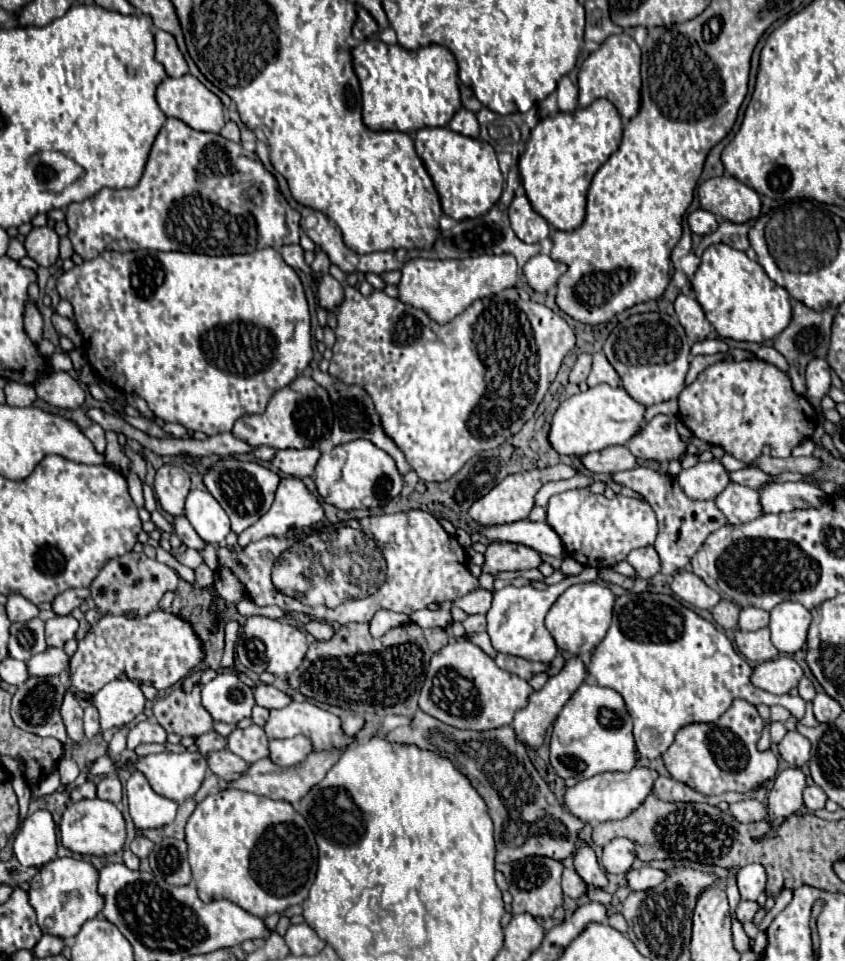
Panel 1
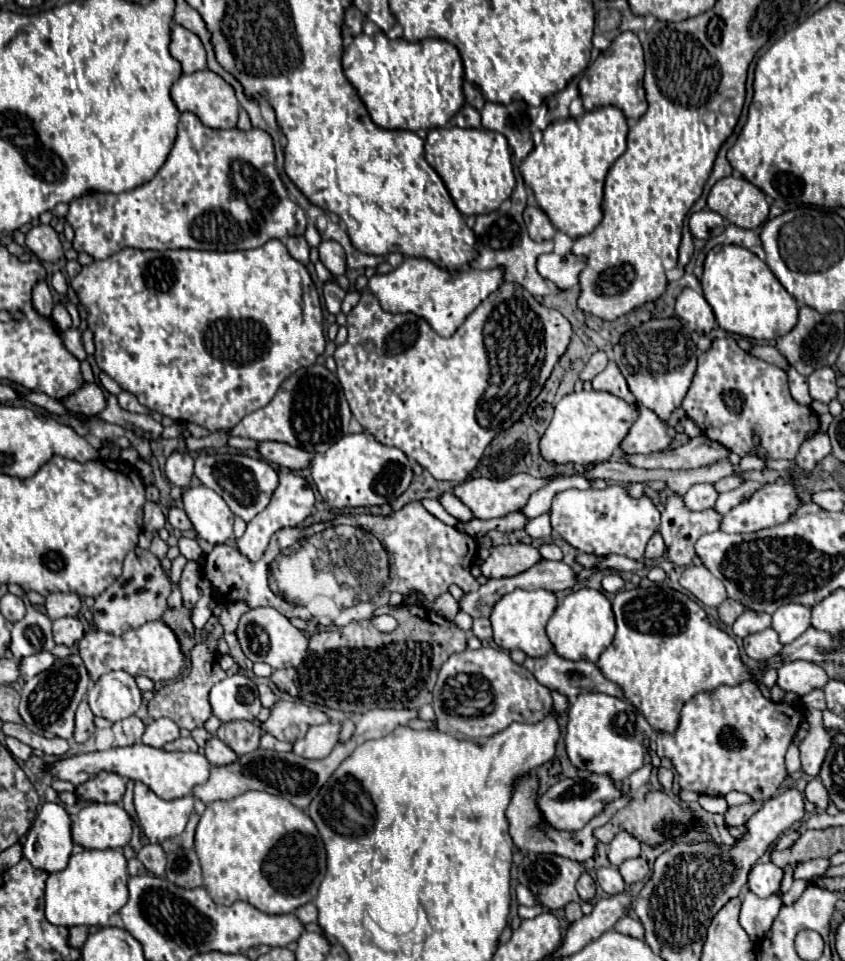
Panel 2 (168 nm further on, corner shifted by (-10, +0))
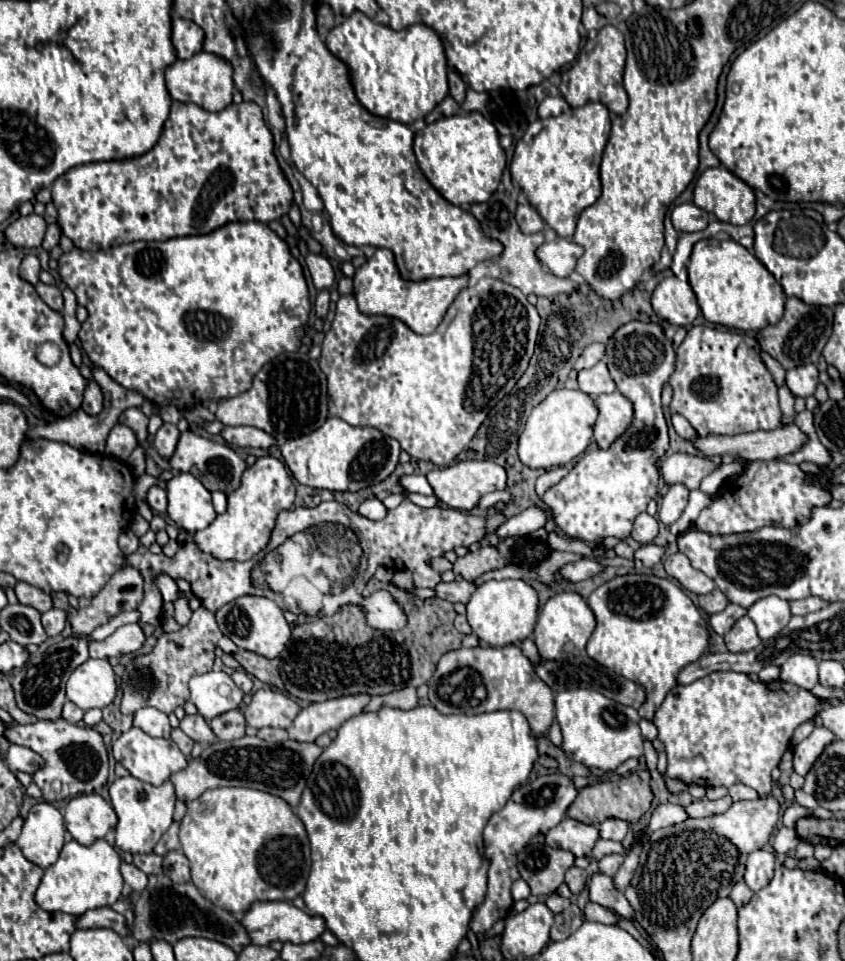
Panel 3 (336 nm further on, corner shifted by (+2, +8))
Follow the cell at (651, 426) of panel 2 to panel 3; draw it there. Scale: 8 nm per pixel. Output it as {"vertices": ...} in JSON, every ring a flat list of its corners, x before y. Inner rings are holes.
{"vertices":[[613,392,595,396,593,404,599,412,597,422,593,426,593,438,599,448,609,448,627,430,627,424,631,424,631,402,623,394]]}

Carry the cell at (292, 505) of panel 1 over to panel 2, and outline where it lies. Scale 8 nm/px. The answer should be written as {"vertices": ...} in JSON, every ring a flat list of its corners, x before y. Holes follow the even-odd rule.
{"vertices":[[279,472,279,486,271,496,271,504,259,516,255,516,255,520,251,520,251,524,247,524,245,534,239,540,235,540,235,546,249,560,259,560,259,556,263,556,263,552,265,552,265,548,269,544,269,538,281,528,299,526,311,514,313,506,315,506,315,494,313,494,311,486,307,484,307,480,303,476,299,476,299,474,293,474,293,472,285,472,285,474]]}

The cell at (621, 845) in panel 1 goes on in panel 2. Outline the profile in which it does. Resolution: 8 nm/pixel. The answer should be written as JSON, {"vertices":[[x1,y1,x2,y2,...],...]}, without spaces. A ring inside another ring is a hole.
{"vertices":[[619,832,619,836,615,836,615,840,611,840,611,844,607,846,607,854,613,866,621,866,629,858,639,858,641,842,629,832]]}

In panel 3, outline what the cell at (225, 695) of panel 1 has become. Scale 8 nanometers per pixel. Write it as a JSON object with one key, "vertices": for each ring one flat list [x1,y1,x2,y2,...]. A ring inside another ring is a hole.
{"vertices":[[207,672,193,676,189,680,191,702,197,706,199,714,209,722,215,716,221,716,237,708,243,700,243,692,233,684,231,676,225,672]]}

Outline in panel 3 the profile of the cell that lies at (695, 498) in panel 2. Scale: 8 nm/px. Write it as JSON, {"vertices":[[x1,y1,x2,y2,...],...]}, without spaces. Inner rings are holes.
{"vertices":[[681,484,671,486,669,492,665,494,665,498,661,500,661,506,659,506,659,522,663,522,665,526,673,524,679,518,679,514,685,510,687,498,689,498,689,490,687,488,683,488]]}

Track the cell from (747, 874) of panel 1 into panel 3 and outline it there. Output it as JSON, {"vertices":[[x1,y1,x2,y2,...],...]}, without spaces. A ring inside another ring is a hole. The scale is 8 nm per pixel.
{"vertices":[[767,850,751,852,749,860,747,860,747,872,745,872,747,886,753,892,767,886,771,876,773,876,773,866,775,866,775,854,773,852,767,852]]}

